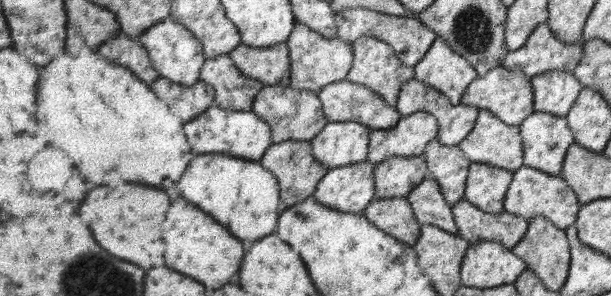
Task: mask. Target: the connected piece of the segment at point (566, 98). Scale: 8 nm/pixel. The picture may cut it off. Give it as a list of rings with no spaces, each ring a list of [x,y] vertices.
[[[551,70],[530,79],[533,91],[533,111],[563,117],[582,89],[581,83],[569,71]]]

